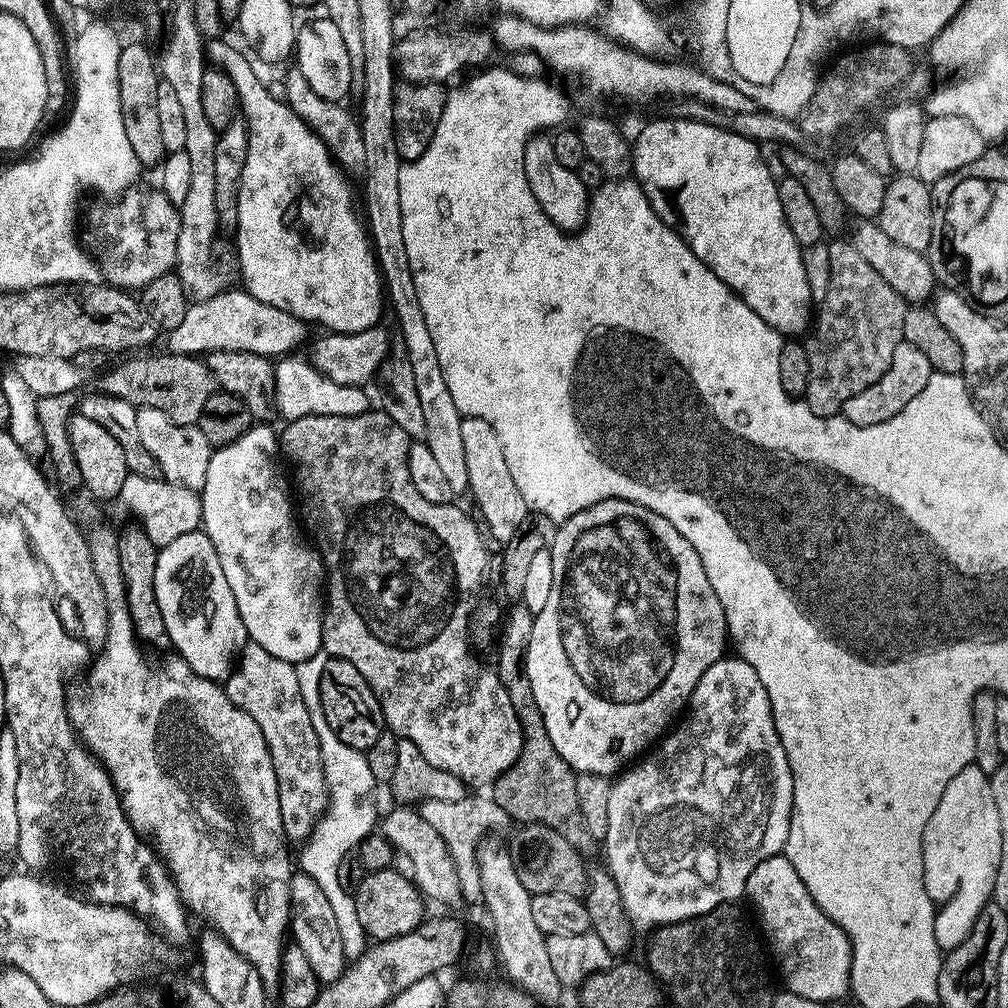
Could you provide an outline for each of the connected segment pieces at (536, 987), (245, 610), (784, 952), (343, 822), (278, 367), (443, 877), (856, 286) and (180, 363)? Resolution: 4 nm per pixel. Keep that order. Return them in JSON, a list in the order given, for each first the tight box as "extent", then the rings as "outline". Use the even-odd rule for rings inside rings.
[{"extent":[476,838,562,1004],"outline":[[[490,838],[480,840],[476,850],[477,870],[480,872],[479,895],[482,904],[488,907],[488,916],[492,919],[492,932],[496,935],[495,955],[498,964],[504,967],[509,981],[521,992],[527,992],[533,1000],[544,1004],[556,1004],[560,1000],[562,986],[558,982],[558,974],[550,963],[546,951],[546,937],[538,925],[534,923],[534,913],[531,912],[532,896],[518,882],[518,874],[514,870],[512,860],[507,851],[502,850]]]},{"extent":[201,422,326,665],"outline":[[[256,422],[251,428],[246,429],[237,440],[232,440],[229,444],[221,444],[213,451],[210,458],[210,466],[206,466],[206,482],[202,489],[201,514],[203,516],[202,531],[214,542],[214,550],[218,550],[218,562],[222,562],[222,574],[226,574],[226,582],[230,582],[230,590],[234,594],[234,602],[238,606],[238,614],[248,631],[248,638],[251,643],[262,646],[262,650],[270,650],[274,658],[282,658],[290,665],[301,664],[306,658],[310,658],[315,652],[321,651],[324,643],[324,613],[326,611],[325,601],[322,599],[322,585],[326,580],[323,559],[315,547],[307,539],[296,533],[298,520],[294,515],[294,504],[288,501],[290,488],[284,485],[284,480],[280,477],[280,468],[276,465],[278,460],[278,432],[271,428],[271,423]]]},{"extent":[746,855,852,1004],"outline":[[[784,855],[771,856],[762,862],[758,862],[758,866],[754,866],[754,874],[750,874],[748,879],[748,887],[746,889],[747,899],[752,899],[754,907],[760,911],[760,924],[764,927],[764,932],[768,935],[766,938],[767,947],[772,947],[774,955],[780,959],[780,968],[784,971],[784,984],[789,993],[800,997],[801,1001],[808,1002],[808,1000],[817,1000],[818,1003],[824,1004],[827,1000],[840,1000],[850,992],[850,985],[852,982],[852,943],[848,941],[848,935],[837,926],[833,920],[822,909],[820,909],[814,902],[814,898],[810,898],[810,890],[806,890],[806,886],[802,882],[802,878],[798,878],[798,870],[794,870],[794,866],[790,866],[790,862]]]},{"extent":[298,702,378,958],"outline":[[[319,702],[309,703],[308,713],[310,722],[314,726],[314,734],[318,734],[320,743],[324,781],[328,787],[328,809],[324,811],[324,816],[316,823],[315,830],[303,845],[305,848],[300,854],[300,860],[298,856],[298,868],[310,878],[314,878],[322,894],[326,894],[326,902],[330,902],[334,910],[334,919],[338,921],[338,930],[342,934],[345,957],[357,958],[364,955],[366,951],[366,937],[362,930],[362,922],[358,922],[355,895],[342,890],[341,884],[338,883],[338,862],[342,862],[344,856],[355,853],[361,842],[367,836],[373,835],[377,827],[378,781],[374,778],[374,774],[370,774],[370,762],[367,755],[354,746],[346,746],[346,742],[342,742],[338,734],[330,730]]]},{"extent":[274,354,369,421],"outline":[[[289,354],[275,361],[276,394],[277,401],[274,405],[277,413],[284,415],[285,421],[306,418],[310,414],[330,414],[331,416],[353,416],[369,411],[367,391],[354,386],[342,386],[338,382],[330,382],[312,364],[311,359]]]},{"extent":[378,806,462,904],"outline":[[[410,806],[396,807],[400,808],[390,809],[385,816],[383,813],[378,824],[379,835],[386,837],[395,851],[401,851],[414,860],[413,881],[429,901],[437,900],[440,904],[460,904],[462,899],[458,875],[455,873],[445,842],[438,836],[437,831],[421,818],[419,811]]]},{"extent":[804,238,909,416],"outline":[[[836,238],[828,244],[830,256],[830,280],[827,287],[826,296],[822,298],[814,312],[814,327],[811,329],[812,337],[806,340],[806,347],[809,356],[809,382],[806,386],[804,396],[814,410],[814,414],[819,416],[835,416],[843,413],[849,398],[854,398],[854,394],[862,394],[866,386],[874,386],[882,374],[890,366],[894,358],[894,350],[904,339],[904,319],[908,313],[909,305],[858,254],[858,250],[844,238]]]},{"extent":[99,354,218,424],"outline":[[[146,354],[137,355],[140,356],[137,360],[121,368],[109,367],[100,380],[99,391],[106,396],[122,398],[137,408],[162,410],[162,414],[169,416],[176,424],[196,424],[202,414],[202,406],[206,406],[206,398],[210,398],[210,394],[218,388],[207,363],[195,356],[142,355]]]}]

